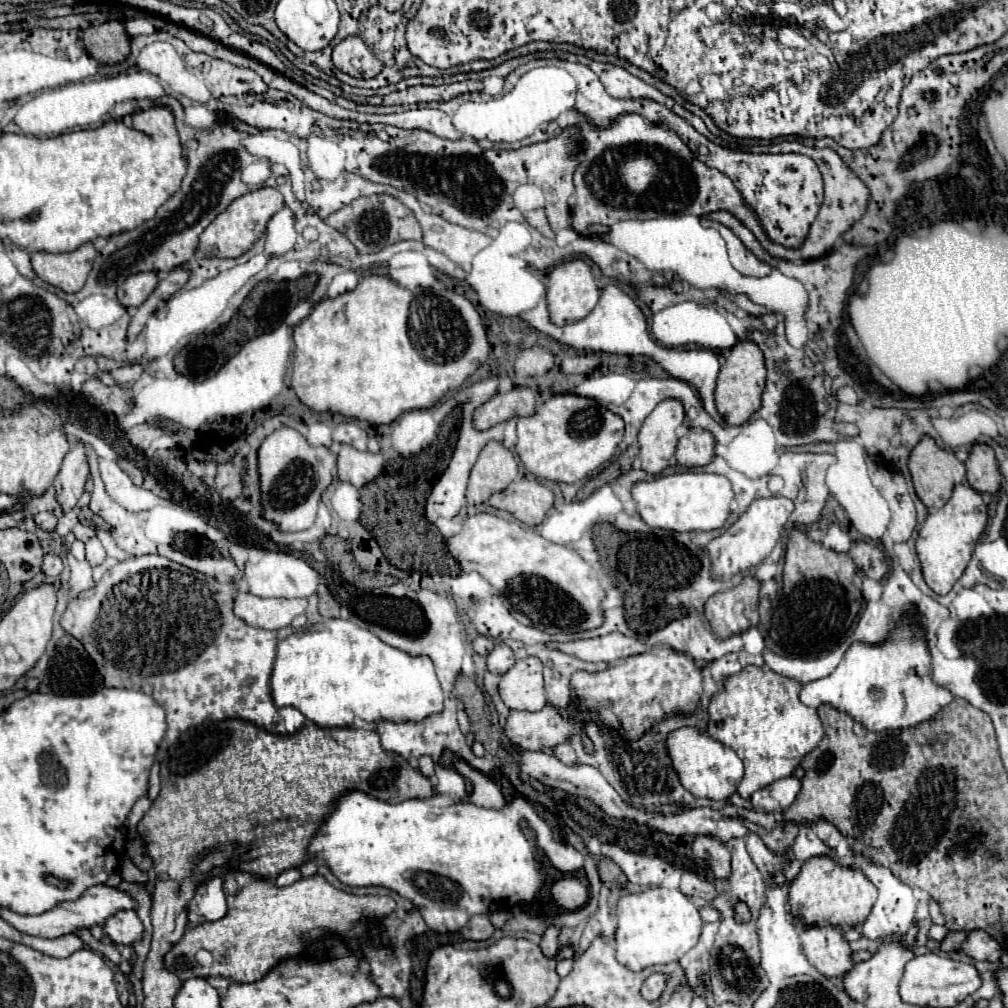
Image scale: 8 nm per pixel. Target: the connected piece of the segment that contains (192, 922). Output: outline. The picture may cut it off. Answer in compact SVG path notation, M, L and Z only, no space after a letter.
M232 856L226 866L212 868L204 880L196 886L194 898L188 902L188 924L186 928L194 928L204 922L216 922L228 914L228 902L224 892L224 874L240 870L240 856Z

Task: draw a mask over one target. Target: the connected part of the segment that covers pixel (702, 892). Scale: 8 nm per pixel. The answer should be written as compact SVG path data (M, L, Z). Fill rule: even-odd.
M684 870L682 872L682 880L680 880L680 890L688 896L696 896L696 898L704 898L706 902L714 900L719 893L714 890L714 886L698 876L696 872L690 872L690 870Z

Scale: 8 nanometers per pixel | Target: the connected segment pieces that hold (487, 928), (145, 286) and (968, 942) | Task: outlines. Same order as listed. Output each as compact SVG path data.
M476 914L468 920L468 926L462 928L462 936L466 940L486 940L494 932L494 926L488 918L488 914Z
M138 272L134 276L128 276L118 286L118 300L126 308L136 308L150 296L150 292L156 288L156 284L158 284L156 272Z
M974 930L964 940L962 950L974 960L990 960L990 962L1000 960L1000 956L1004 952L1004 948L988 932L982 932L982 930Z

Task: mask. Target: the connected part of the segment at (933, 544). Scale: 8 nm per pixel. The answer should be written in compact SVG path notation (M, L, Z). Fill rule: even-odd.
M958 484L942 508L930 510L922 530L918 532L920 538L916 540L916 552L922 562L924 580L936 594L948 594L954 582L962 576L966 564L972 558L974 546L986 528L986 520L988 508L982 500L982 494L968 484Z

